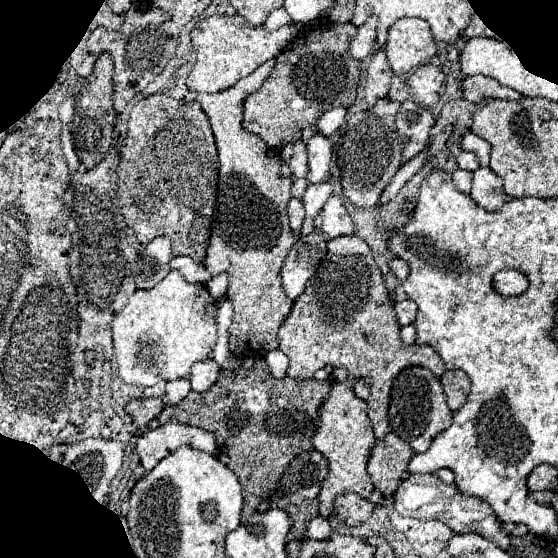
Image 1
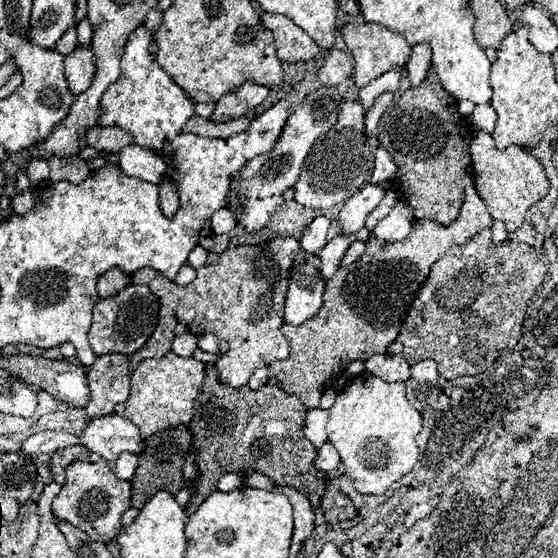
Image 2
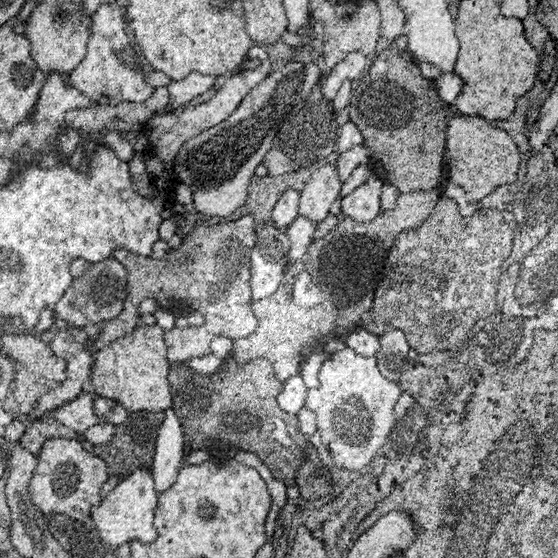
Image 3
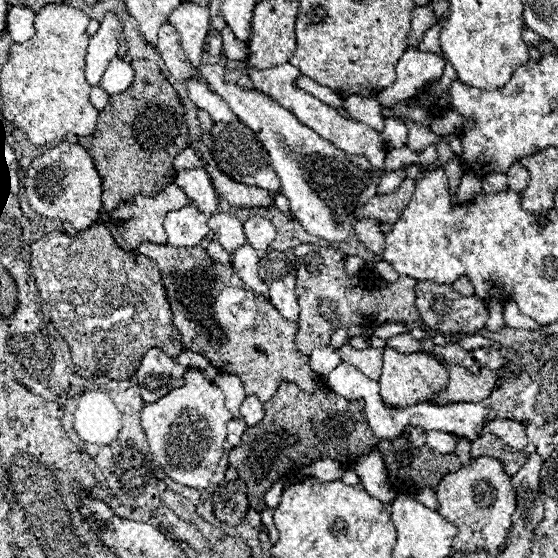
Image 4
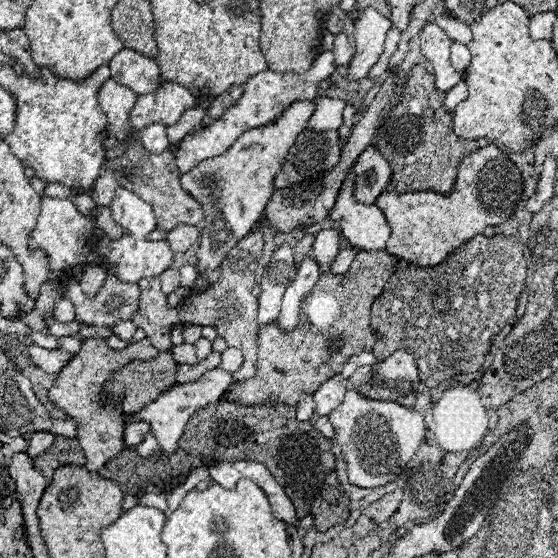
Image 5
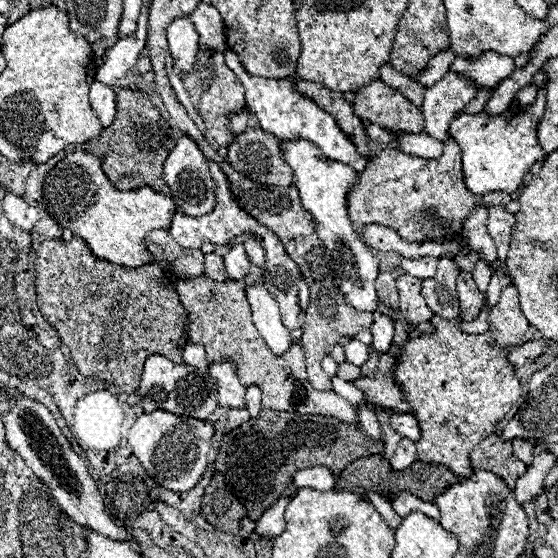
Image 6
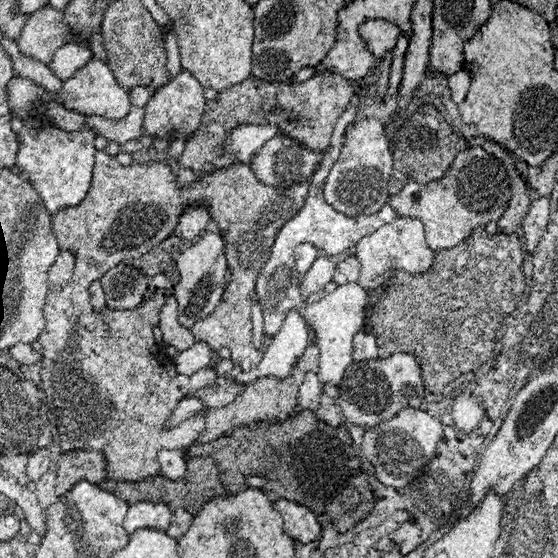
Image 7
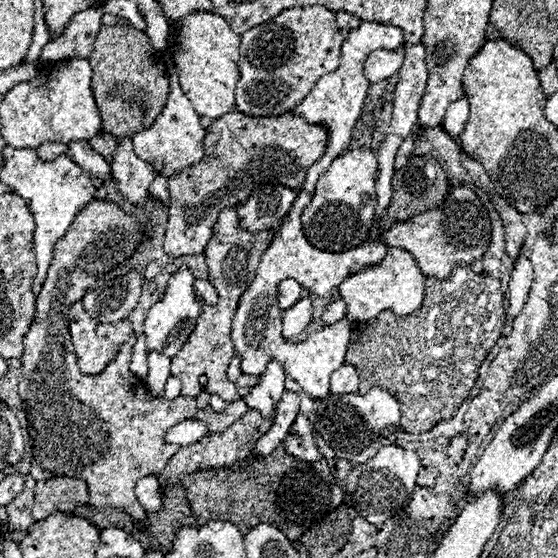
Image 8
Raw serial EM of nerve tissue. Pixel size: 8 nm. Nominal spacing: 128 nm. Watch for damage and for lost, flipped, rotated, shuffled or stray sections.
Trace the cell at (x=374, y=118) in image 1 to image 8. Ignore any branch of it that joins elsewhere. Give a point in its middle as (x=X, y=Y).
(x=266, y=210)

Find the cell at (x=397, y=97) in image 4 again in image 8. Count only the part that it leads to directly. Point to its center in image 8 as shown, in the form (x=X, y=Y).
(x=78, y=41)

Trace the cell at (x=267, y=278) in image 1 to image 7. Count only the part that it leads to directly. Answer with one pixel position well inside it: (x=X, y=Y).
(x=266, y=401)

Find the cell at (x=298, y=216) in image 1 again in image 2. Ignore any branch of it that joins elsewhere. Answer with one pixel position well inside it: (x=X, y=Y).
(x=355, y=252)

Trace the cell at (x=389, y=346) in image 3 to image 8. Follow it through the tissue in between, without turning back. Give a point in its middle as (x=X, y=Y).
(x=356, y=426)

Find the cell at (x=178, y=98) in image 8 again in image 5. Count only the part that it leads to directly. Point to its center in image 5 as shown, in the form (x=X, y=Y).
(x=165, y=107)

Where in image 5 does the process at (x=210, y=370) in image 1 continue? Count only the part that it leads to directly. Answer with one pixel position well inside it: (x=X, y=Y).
(x=306, y=408)

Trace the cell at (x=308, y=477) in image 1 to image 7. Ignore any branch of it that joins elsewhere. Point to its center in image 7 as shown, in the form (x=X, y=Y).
(x=202, y=483)

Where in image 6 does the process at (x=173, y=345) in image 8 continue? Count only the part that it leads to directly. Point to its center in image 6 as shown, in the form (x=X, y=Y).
(x=323, y=184)

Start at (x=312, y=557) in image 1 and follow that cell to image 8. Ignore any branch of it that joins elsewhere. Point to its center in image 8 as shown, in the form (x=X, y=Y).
(x=58, y=556)

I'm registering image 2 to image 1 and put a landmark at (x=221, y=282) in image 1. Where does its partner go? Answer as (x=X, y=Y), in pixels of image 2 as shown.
(x=359, y=348)

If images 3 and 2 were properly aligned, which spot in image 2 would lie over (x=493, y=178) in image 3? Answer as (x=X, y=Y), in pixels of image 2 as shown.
(x=524, y=213)

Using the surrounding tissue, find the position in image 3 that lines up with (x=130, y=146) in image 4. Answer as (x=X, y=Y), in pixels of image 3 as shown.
(x=412, y=128)

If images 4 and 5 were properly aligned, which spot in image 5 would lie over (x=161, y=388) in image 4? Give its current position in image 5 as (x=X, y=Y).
(x=396, y=388)

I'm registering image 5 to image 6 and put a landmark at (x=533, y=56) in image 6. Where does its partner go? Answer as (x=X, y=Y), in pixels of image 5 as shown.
(x=24, y=56)

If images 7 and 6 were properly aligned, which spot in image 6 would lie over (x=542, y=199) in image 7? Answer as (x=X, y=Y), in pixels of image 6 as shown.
(x=17, y=211)

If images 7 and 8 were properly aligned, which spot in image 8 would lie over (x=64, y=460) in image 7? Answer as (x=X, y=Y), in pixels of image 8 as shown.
(x=40, y=478)

